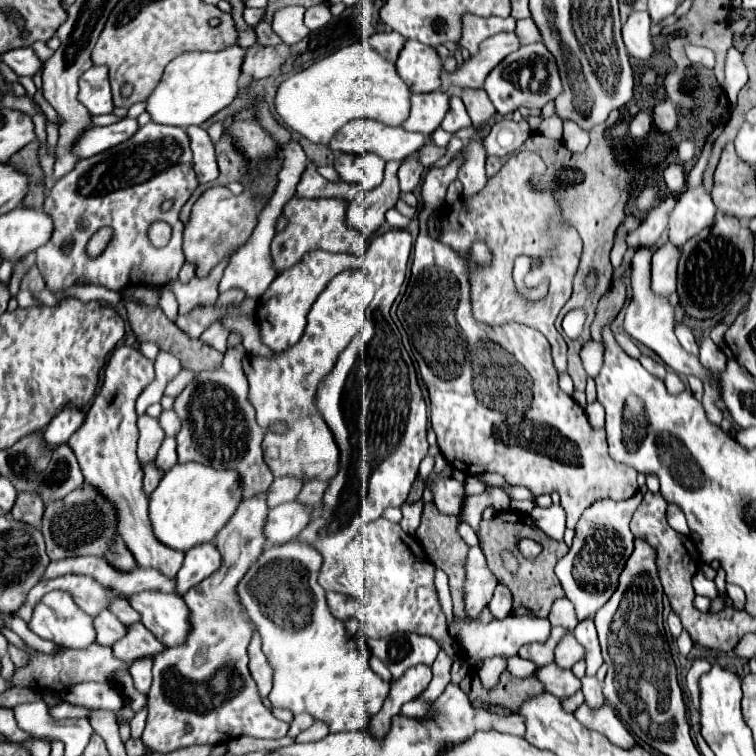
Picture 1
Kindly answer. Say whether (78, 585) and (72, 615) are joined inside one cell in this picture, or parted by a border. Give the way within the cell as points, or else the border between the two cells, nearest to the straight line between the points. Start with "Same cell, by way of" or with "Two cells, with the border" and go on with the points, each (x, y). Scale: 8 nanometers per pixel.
Two cells, with the border (27, 622), (31, 620), (35, 605), (39, 603), (40, 598), (56, 590), (70, 593), (75, 603), (78, 603), (81, 609), (94, 616)

